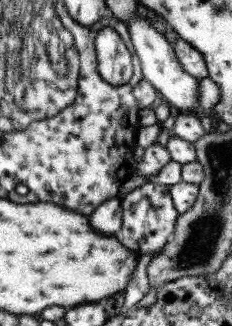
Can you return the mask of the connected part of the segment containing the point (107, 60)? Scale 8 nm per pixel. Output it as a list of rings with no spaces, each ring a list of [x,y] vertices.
[[[100,32],[94,40],[96,47],[96,59],[98,59],[98,73],[103,82],[112,86],[126,84],[133,75],[133,68],[120,68],[120,60],[114,60],[114,52],[110,48],[110,36],[100,36]]]

